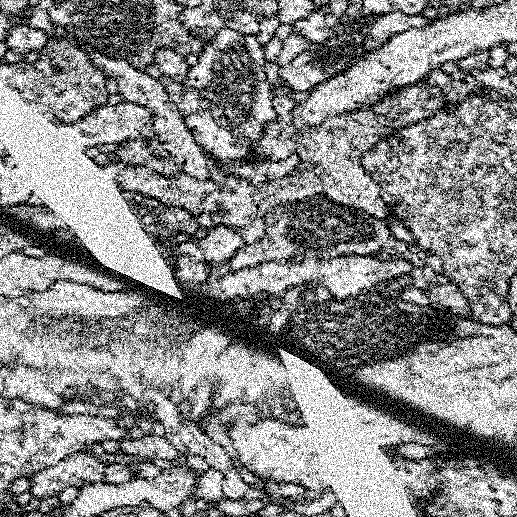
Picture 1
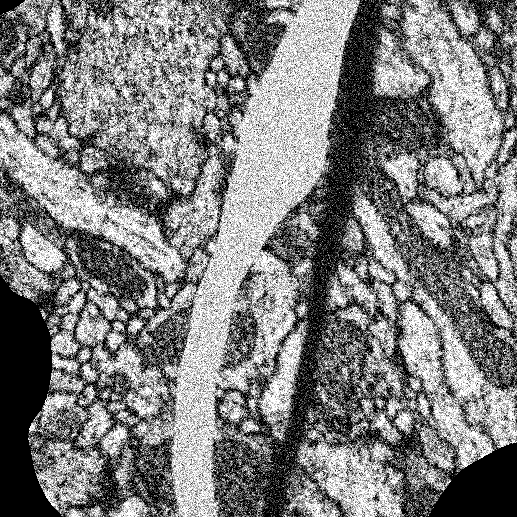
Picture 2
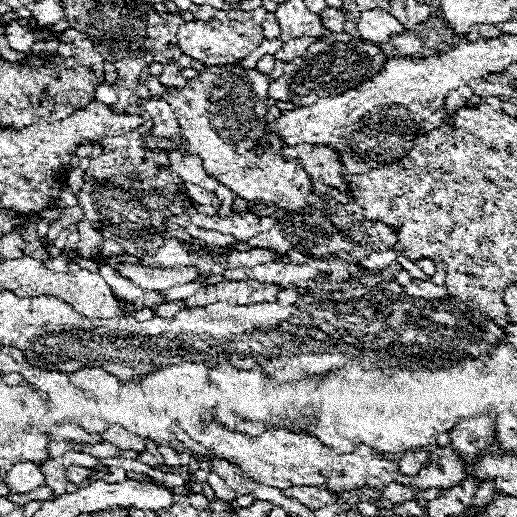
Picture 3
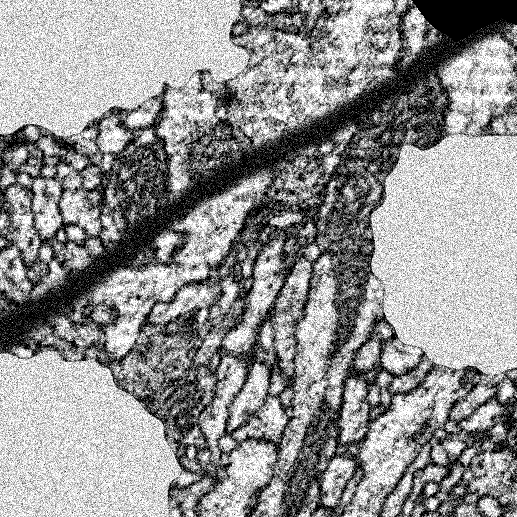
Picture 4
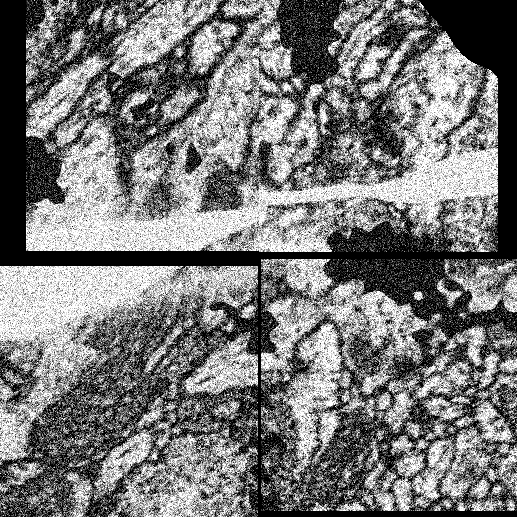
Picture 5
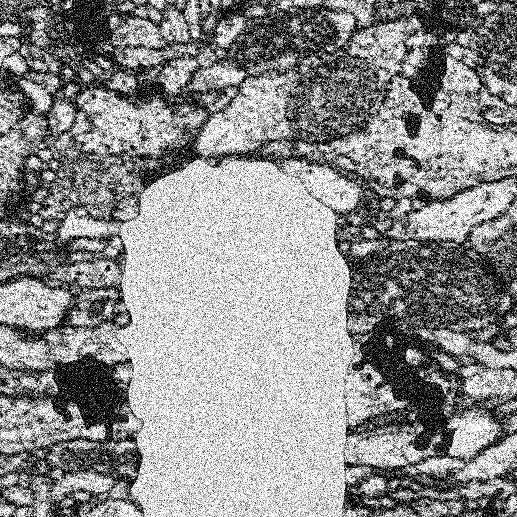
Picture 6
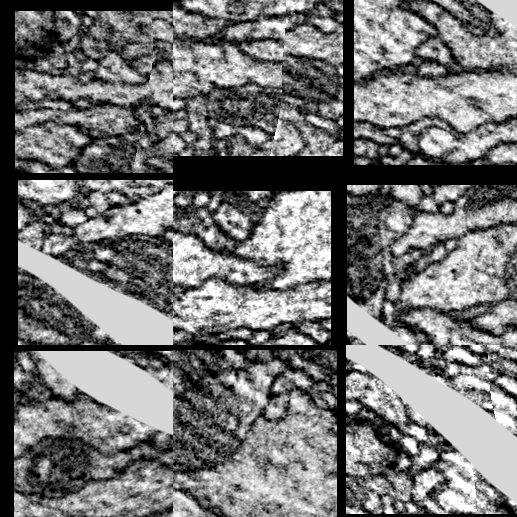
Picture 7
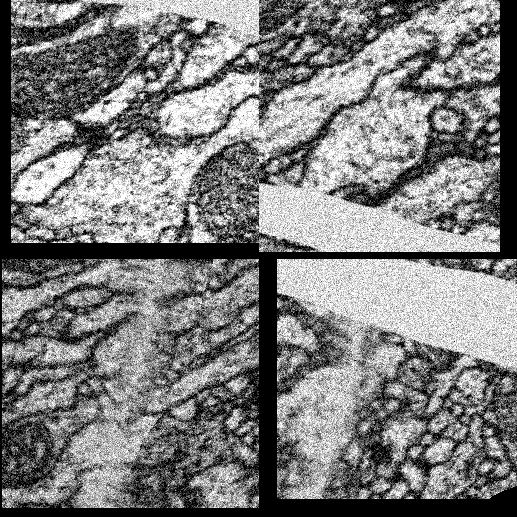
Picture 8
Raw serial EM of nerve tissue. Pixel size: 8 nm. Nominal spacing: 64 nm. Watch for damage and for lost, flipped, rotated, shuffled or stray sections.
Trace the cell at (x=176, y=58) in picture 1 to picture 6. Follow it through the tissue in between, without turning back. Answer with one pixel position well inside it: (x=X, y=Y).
(x=120, y=82)

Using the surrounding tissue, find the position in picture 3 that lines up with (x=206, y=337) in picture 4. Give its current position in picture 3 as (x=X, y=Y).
(x=182, y=217)

